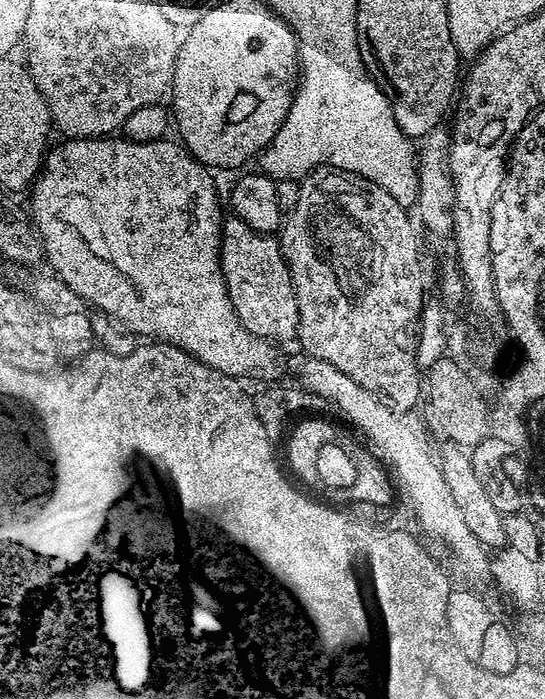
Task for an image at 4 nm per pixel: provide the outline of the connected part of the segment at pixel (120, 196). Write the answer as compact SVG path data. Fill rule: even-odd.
M91 138L91 139L65 139L56 149L45 155L42 171L31 185L32 208L30 219L36 227L36 233L44 247L44 258L47 267L55 277L66 284L71 290L84 299L86 305L91 306L97 313L117 319L125 325L129 332L137 337L147 338L152 342L172 344L182 352L188 352L198 362L210 366L227 376L245 378L253 376L262 382L276 382L280 376L280 360L276 357L277 345L271 340L255 337L250 330L246 330L235 313L230 302L224 281L223 268L220 265L220 241L222 215L220 216L220 196L216 193L216 184L212 181L213 173L198 163L188 152L183 143L171 138L155 140L154 142L134 142L127 138Z

